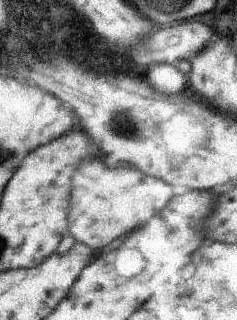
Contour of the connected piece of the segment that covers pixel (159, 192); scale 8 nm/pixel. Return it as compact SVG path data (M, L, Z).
M96 158L79 166L75 173L68 227L73 238L79 244L88 246L94 254L148 224L167 207L178 191L168 182L145 174L132 165L109 168Z

